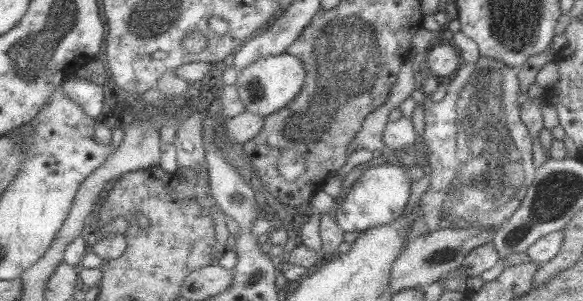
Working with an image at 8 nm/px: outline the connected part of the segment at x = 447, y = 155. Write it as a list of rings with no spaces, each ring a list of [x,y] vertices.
[[[480,56],[475,63],[461,64],[447,80],[447,95],[441,102],[429,103],[424,107],[424,139],[428,148],[431,185],[422,194],[420,204],[429,231],[479,228],[482,225],[483,230],[496,233],[521,206],[537,167],[533,163],[533,140],[519,113],[523,94],[519,89],[518,73],[519,69],[505,67],[502,62]]]

